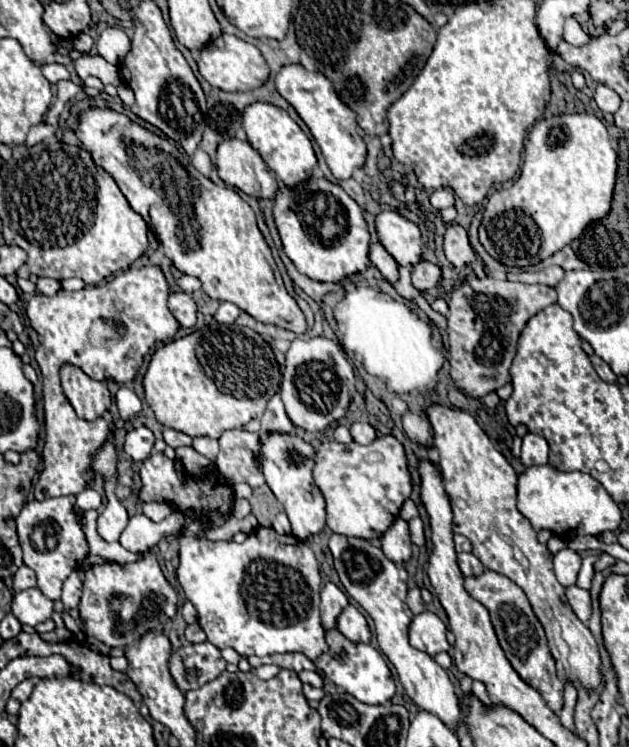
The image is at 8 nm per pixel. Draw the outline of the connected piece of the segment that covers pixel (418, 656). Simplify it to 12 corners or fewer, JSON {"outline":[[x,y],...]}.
{"outline":[[330,536],[346,592],[372,616],[406,694],[446,728],[456,686],[408,644],[408,574],[362,538]]}

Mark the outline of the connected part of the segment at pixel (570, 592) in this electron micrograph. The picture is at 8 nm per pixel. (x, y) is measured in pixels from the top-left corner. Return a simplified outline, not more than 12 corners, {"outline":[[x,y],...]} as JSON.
{"outline":[[566,588],[568,604],[580,622],[592,614],[588,590]]}

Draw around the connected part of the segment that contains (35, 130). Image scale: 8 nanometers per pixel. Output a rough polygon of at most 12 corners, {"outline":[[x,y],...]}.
{"outline":[[40,122],[30,128],[26,144],[38,142],[54,136],[58,126]]}

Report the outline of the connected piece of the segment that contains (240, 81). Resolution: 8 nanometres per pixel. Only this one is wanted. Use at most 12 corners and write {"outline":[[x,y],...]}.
{"outline":[[222,34],[200,50],[198,72],[226,92],[268,80],[254,44]]}

